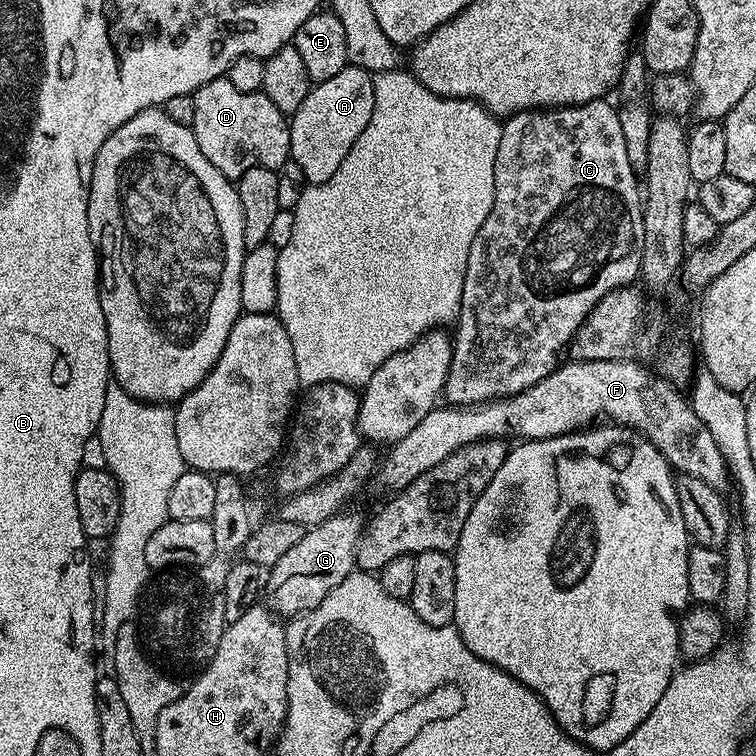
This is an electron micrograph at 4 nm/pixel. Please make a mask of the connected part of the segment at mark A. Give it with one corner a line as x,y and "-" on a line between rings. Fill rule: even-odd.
348,65
332,78
315,83
305,101
290,117
291,161
300,168
308,184
321,184
335,170
354,146
358,135
369,125
374,110
374,78
362,67

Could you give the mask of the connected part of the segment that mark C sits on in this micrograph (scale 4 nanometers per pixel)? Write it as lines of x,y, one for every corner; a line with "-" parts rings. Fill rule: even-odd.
599,99
588,101
585,104
566,105
564,107
541,108
539,110
517,112
514,116
509,116
502,124
502,138
498,142
498,158
494,162
494,206
490,206
490,214
486,214
486,222
482,222
482,226
478,230
478,234
474,238
474,242
470,242
470,258
466,258
466,278
462,282
462,302
460,303
460,314
454,321
454,339
452,342
452,357
450,358
450,370
446,374
446,382
444,383
443,399
452,406
471,406
473,404
484,404
487,400
505,400
508,396
518,394
522,390
526,390
530,386
534,386
538,382
542,382
542,378
546,378
561,363
560,351
567,349
572,342
572,336
582,326
582,322
588,319
592,313
592,308
599,300
608,292
613,292
616,288
627,288
633,283
632,279
640,276
640,255
642,254
642,246
644,245
644,209
642,207
642,188
638,183
637,171
633,170
629,159
626,156
625,135
622,134
621,123
618,120
617,109
611,104
608,105
607,99
-
620,232
624,232
626,240
624,244
624,268
608,268
612,264
612,259
620,252

